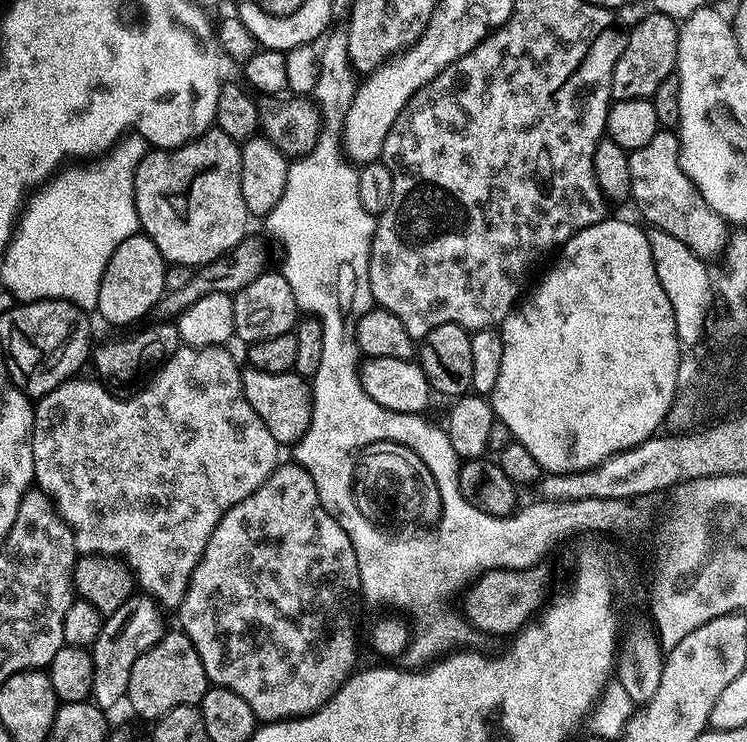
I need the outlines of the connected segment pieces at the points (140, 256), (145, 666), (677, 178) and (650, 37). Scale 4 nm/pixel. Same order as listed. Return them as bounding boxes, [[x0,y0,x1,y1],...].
[[95,234,166,324],[126,631,210,722],[628,130,730,258],[612,10,680,100]]

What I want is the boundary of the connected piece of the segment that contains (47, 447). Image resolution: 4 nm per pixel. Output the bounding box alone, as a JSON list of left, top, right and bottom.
[32,346,282,609]

